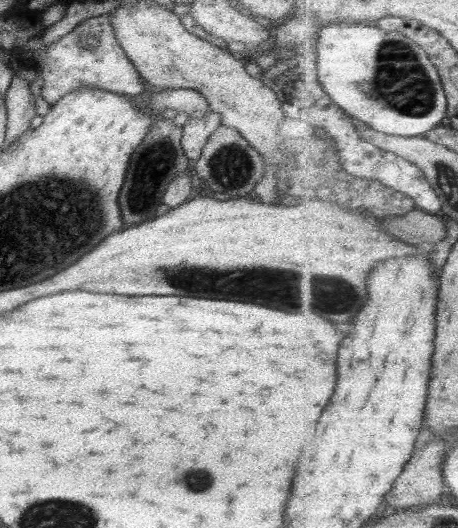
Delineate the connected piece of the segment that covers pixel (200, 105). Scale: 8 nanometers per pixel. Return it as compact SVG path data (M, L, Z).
M167 88L158 92L153 90L150 97L146 97L146 103L150 109L163 111L163 109L174 109L176 113L183 113L187 120L198 119L209 113L209 107L197 91L192 89Z

